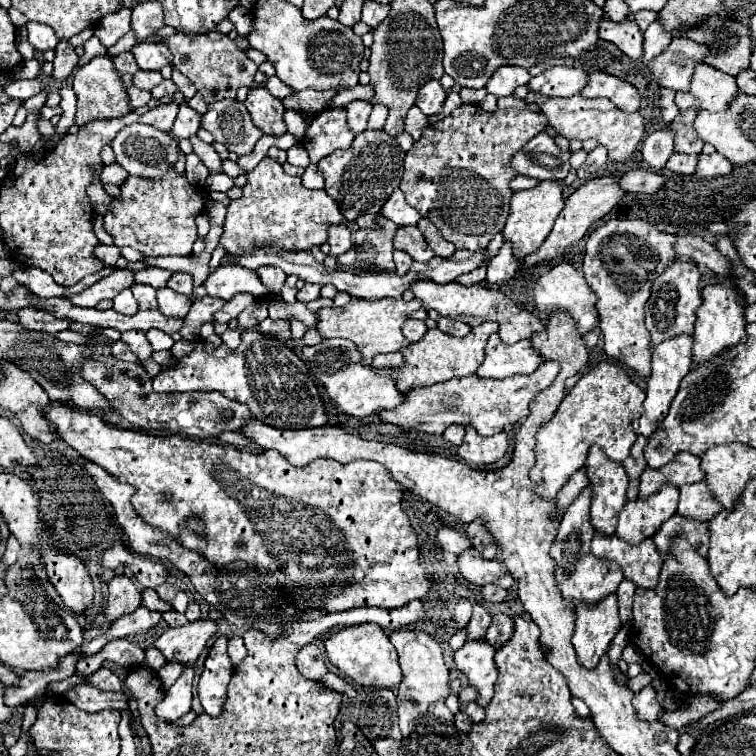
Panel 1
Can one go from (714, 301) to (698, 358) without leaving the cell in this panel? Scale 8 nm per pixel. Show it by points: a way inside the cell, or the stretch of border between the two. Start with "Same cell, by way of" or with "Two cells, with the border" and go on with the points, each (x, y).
Same cell, by way of (714, 339)

